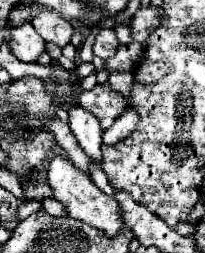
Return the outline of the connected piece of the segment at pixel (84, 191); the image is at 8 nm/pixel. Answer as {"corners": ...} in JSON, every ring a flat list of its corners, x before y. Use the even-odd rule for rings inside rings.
{"corners":[[53,155,49,159,49,163,45,165,45,171,47,171,47,183,53,191,53,199,63,203,67,207,67,213,73,219,85,221,85,223,101,229,107,237,113,237,119,233,119,229,123,227,123,219,119,215,119,203,113,197,105,195,103,191,97,191,97,187,93,187,93,181,89,179,87,171,77,169,75,163,65,155]]}

